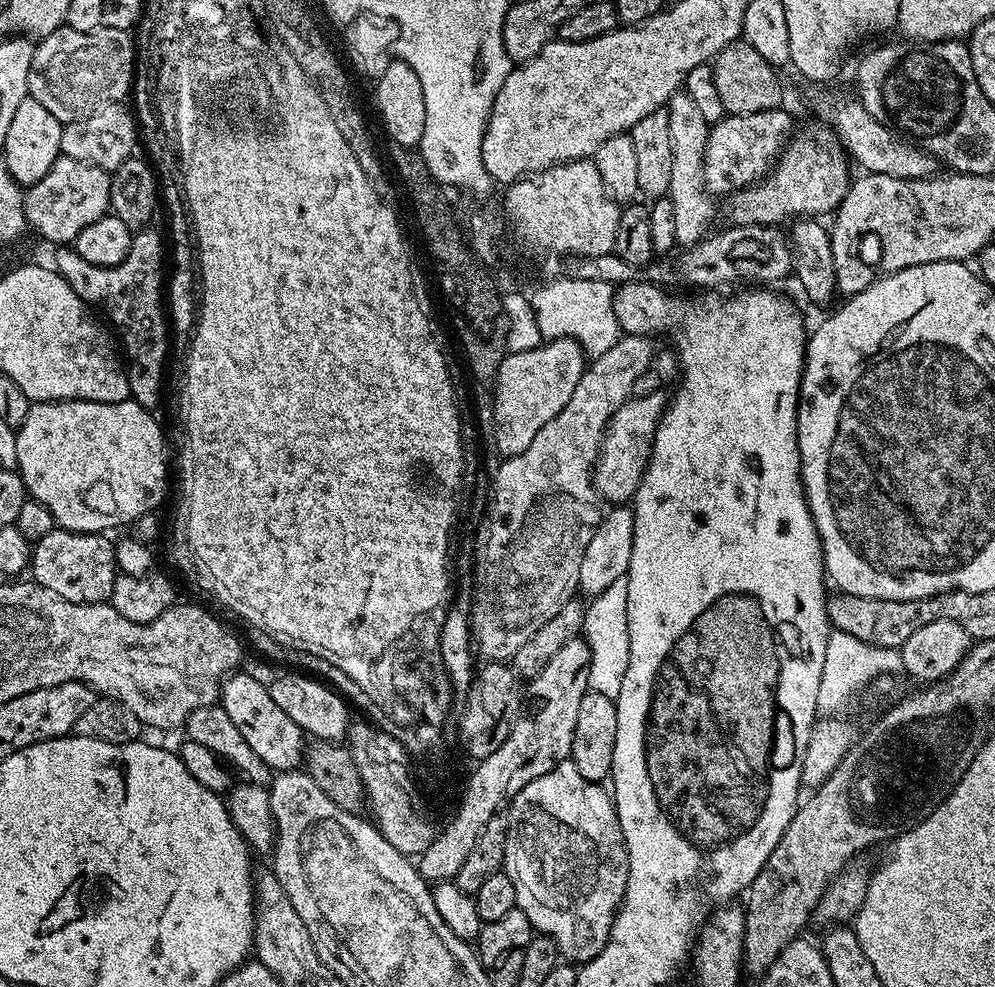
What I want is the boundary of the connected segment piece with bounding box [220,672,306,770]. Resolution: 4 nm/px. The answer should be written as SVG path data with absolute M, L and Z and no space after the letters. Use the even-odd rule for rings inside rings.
M236 672L229 675L221 685L220 705L230 716L230 720L242 738L259 758L273 770L296 770L305 759L306 736L300 727L270 697L267 685L250 674ZM305 740L305 742L304 742Z

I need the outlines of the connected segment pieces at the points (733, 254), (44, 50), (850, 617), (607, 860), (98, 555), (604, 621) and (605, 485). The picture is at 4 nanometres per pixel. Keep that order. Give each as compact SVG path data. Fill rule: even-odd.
M734 224L734 227L718 232L709 239L703 237L694 244L673 249L637 267L636 282L663 288L678 284L712 288L748 276L760 282L774 282L787 274L794 257L787 235L780 231L773 225Z
M67 26L55 28L51 34L43 37L43 39L33 47L32 61L30 62L30 70L28 71L28 96L35 100L37 104L46 106L46 110L50 110L50 114L62 122L67 121L70 114L87 114L103 105L123 101L123 96L126 95L127 92L129 95L130 89L134 84L134 40L133 37L132 40L130 37L131 35L129 35L128 32L123 32L122 30L110 30L109 28L94 30L93 32L74 30Z
M943 592L937 596L927 596L918 600L883 600L882 598L862 598L847 594L829 595L828 623L837 632L845 632L870 646L894 648L899 650L922 626L930 626L930 622L949 620L956 622L956 616L948 612L948 600L956 600L956 592Z
M571 759L563 760L556 765L554 770L542 774L542 778L534 778L510 801L512 809L506 812L508 818L508 837L506 838L506 854L504 855L503 872L508 875L510 882L514 882L516 891L516 907L520 908L530 918L533 929L543 934L556 943L559 955L565 961L575 962L583 966L592 960L608 945L608 938L612 935L612 924L616 921L616 914L621 904L624 903L624 891L628 881L628 851L624 845L624 835L616 817L616 806L607 787L599 783L582 778L572 764Z
M54 530L35 541L30 552L30 573L35 583L54 590L62 598L79 604L103 604L111 601L112 587L118 575L116 549L104 534Z
M622 578L614 582L606 586L602 594L591 597L584 613L582 639L588 644L590 652L589 689L598 694L606 694L606 698L615 700L616 695L622 690L622 678L626 674L628 647L630 646L627 579Z
M658 391L638 397L629 398L620 409L608 419L600 441L601 455L597 456L594 468L594 487L601 501L609 500L609 505L624 506L635 497L640 479L648 468L648 457L652 455L652 439L656 437L656 426L664 415L666 396ZM606 456L612 464L608 464Z

